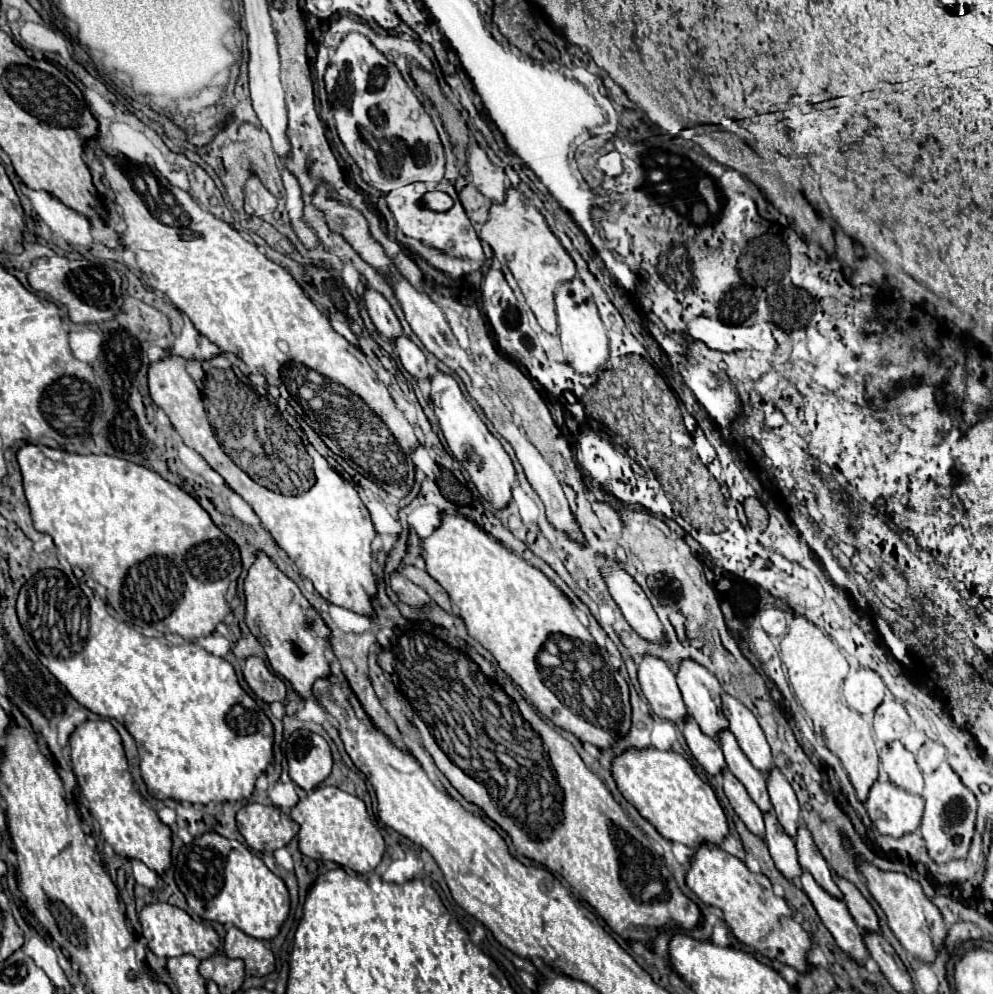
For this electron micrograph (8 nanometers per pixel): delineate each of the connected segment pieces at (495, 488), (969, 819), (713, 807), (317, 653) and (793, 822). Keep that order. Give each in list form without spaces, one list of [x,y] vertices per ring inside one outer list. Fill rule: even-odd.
[[[442,372],[432,376],[430,392],[432,392],[432,408],[440,420],[444,438],[446,438],[454,458],[470,474],[470,480],[474,482],[476,490],[480,492],[480,496],[484,500],[488,500],[494,508],[500,508],[500,510],[506,508],[510,504],[512,488],[516,482],[516,470],[514,470],[510,456],[506,454],[502,444],[490,434],[490,430],[480,420],[480,416],[474,412],[470,402],[462,396],[460,386],[452,376],[446,376]]]
[[[942,764],[928,780],[924,788],[926,808],[920,824],[922,838],[926,842],[928,854],[936,864],[944,864],[950,860],[964,858],[968,854],[972,836],[974,836],[974,824],[976,824],[976,798],[974,794],[960,782],[956,772]]]
[[[626,748],[612,760],[612,776],[622,796],[670,842],[696,848],[704,842],[720,844],[728,834],[726,816],[714,790],[704,784],[682,754],[658,748]]]
[[[258,552],[256,554],[256,558],[254,558],[254,564],[250,566],[250,570],[248,570],[248,576],[244,578],[244,596],[246,596],[246,626],[250,628],[250,632],[258,638],[258,642],[262,644],[262,648],[264,648],[264,652],[266,652],[266,656],[268,656],[268,660],[270,660],[270,666],[274,668],[274,672],[278,672],[278,674],[282,674],[292,686],[294,686],[294,690],[302,696],[302,698],[312,698],[312,700],[316,700],[314,696],[312,696],[312,684],[314,684],[314,680],[316,678],[320,678],[320,676],[328,676],[328,674],[332,674],[332,664],[326,660],[326,648],[330,648],[330,642],[328,642],[328,638],[330,638],[330,628],[324,624],[324,620],[320,618],[320,614],[310,606],[310,602],[302,596],[302,592],[300,592],[300,588],[294,584],[294,580],[290,580],[286,574],[282,574],[280,570],[278,570],[278,566],[264,554],[264,552]],[[292,644],[296,644],[298,648],[300,648],[300,654],[292,648]]]
[[[774,768],[768,776],[768,792],[770,792],[778,822],[782,824],[782,828],[786,830],[786,834],[790,838],[796,838],[796,832],[802,824],[800,822],[800,804],[798,804],[798,798],[794,794],[792,786],[784,780],[784,776],[778,768]]]

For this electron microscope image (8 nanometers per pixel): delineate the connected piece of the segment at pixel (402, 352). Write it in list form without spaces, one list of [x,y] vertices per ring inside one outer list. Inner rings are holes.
[[[400,336],[394,342],[394,346],[396,346],[396,354],[400,356],[402,366],[412,374],[412,378],[430,382],[430,372],[428,372],[428,366],[426,366],[426,356],[422,354],[422,350],[408,336]]]

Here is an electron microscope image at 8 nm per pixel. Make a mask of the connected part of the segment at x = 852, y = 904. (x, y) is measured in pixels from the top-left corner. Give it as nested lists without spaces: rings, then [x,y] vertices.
[[[834,876],[834,878],[836,878],[838,888],[840,888],[842,894],[844,894],[844,902],[846,902],[852,918],[856,920],[856,924],[858,924],[864,932],[880,932],[878,916],[876,916],[872,904],[860,894],[860,890],[858,890],[854,884],[850,884],[848,880],[838,878],[838,876]]]

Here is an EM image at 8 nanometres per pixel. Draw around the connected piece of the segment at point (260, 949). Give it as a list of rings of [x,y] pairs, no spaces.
[[[228,928],[224,938],[224,952],[228,958],[240,958],[246,964],[246,974],[266,976],[274,970],[274,954],[262,940],[244,934],[238,928]]]

